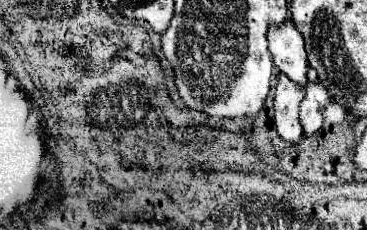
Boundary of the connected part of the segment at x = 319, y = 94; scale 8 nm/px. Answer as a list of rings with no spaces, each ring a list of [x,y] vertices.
[[[309,83],[307,85],[307,95],[301,101],[301,125],[305,131],[305,137],[311,137],[321,129],[323,123],[323,111],[327,103],[331,101],[331,95],[323,83]]]

